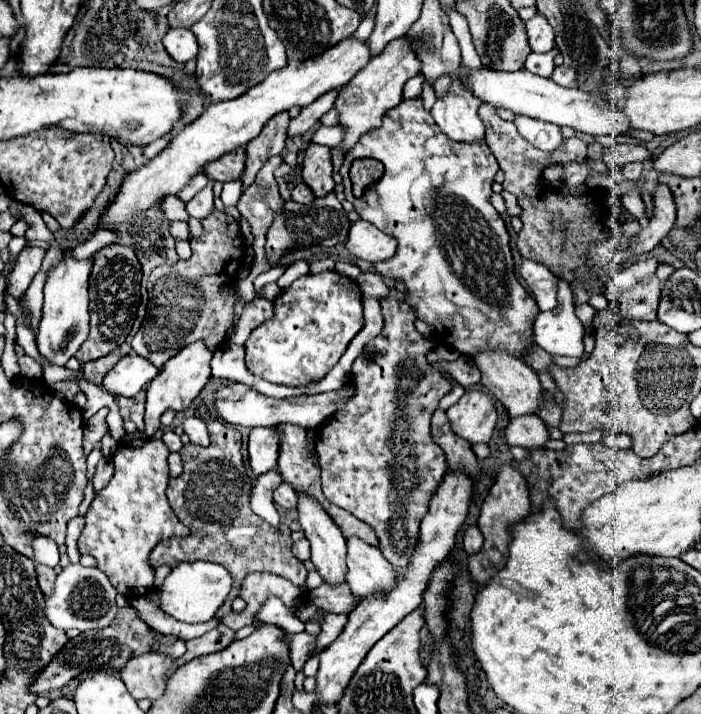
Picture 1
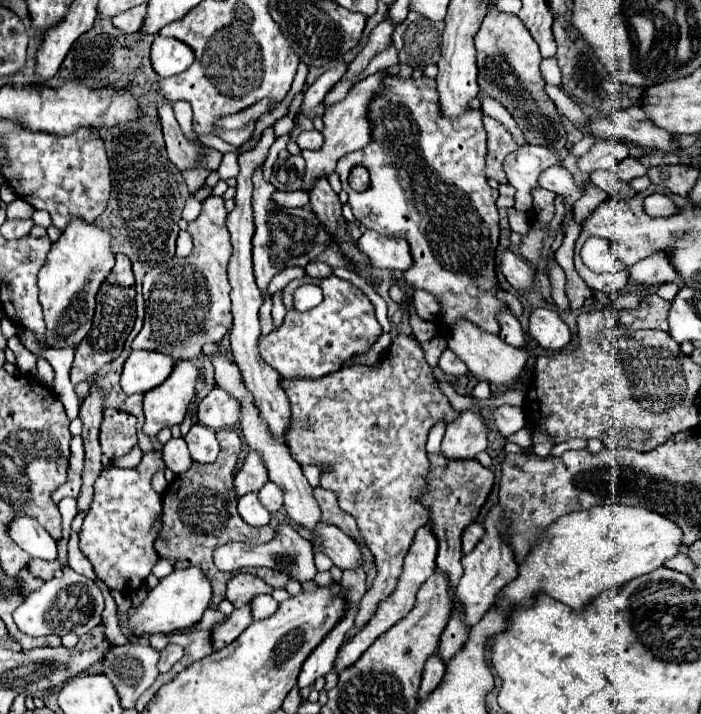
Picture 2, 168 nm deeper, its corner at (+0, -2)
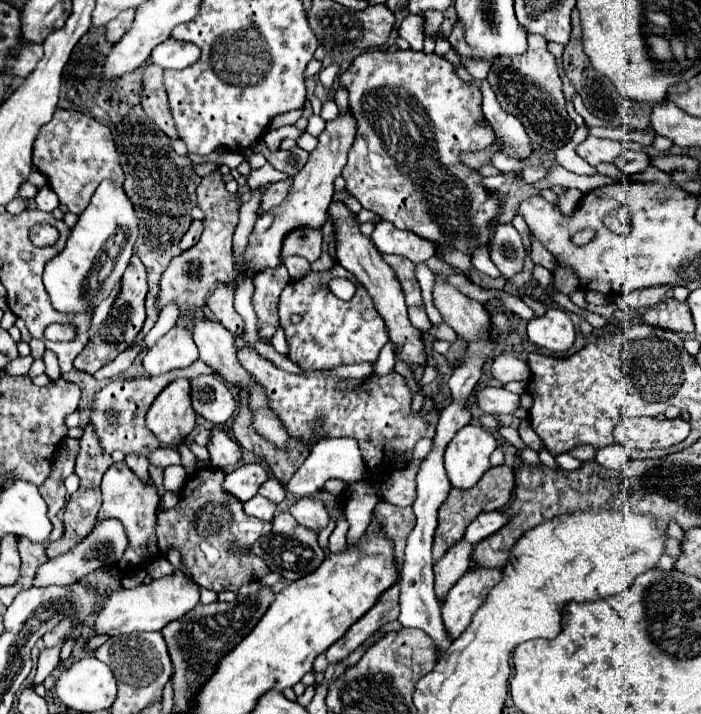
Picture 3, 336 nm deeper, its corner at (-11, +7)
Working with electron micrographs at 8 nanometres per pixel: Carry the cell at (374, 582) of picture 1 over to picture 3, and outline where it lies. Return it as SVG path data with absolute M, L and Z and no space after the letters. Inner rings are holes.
M301 498L289 508L289 512L295 516L295 520L299 524L313 530L315 534L319 534L329 524L329 514L327 514L323 502L317 498Z

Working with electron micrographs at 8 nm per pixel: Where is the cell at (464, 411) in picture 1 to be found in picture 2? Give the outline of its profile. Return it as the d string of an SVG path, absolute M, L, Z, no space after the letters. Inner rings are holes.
M462 411L460 417L446 427L440 455L448 459L474 459L486 445L486 421L472 411Z

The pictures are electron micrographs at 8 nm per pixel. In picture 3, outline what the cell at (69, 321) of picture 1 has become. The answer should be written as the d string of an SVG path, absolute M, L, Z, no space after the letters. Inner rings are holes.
M101 182L89 206L71 228L71 236L65 248L45 266L43 282L53 308L63 314L81 314L95 310L103 300L109 298L115 284L123 278L123 272L127 270L129 258L133 254L135 240L137 220L133 204L127 200L123 186Z

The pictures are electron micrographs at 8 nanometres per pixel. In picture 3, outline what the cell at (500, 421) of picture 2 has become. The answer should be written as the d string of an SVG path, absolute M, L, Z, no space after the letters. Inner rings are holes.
M487 386L477 394L477 404L485 414L512 415L520 407L520 397L502 387Z

